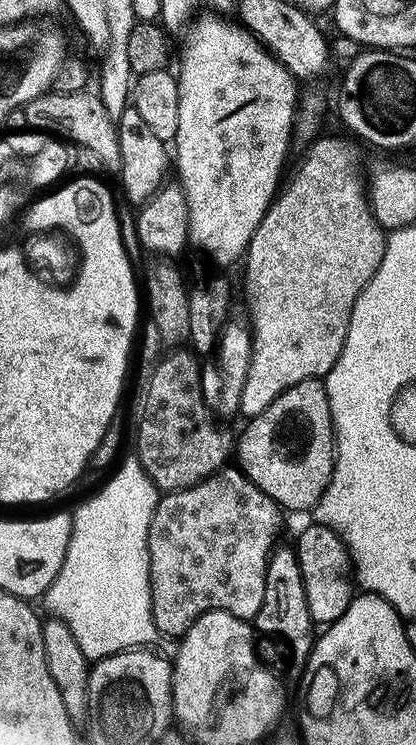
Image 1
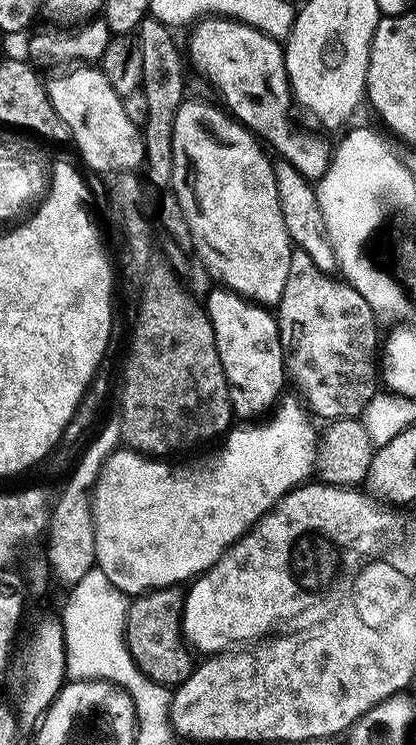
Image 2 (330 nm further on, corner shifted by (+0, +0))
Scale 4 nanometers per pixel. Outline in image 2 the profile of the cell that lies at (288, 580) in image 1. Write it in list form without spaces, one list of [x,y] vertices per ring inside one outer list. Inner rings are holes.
[[[216,286],[209,294],[206,309],[212,321],[218,357],[230,386],[233,413],[237,417],[244,416],[240,418],[260,418],[271,413],[286,392],[284,351],[275,315],[265,305],[255,304],[223,286]]]

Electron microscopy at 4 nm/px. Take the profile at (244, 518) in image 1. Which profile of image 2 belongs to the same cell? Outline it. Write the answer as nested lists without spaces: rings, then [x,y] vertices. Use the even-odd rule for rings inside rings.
[[[176,586],[145,592],[129,603],[126,614],[124,641],[128,643],[132,660],[142,670],[142,674],[169,690],[186,682],[194,667],[193,653],[185,641],[184,630],[180,627],[180,619],[184,616],[184,595]]]

